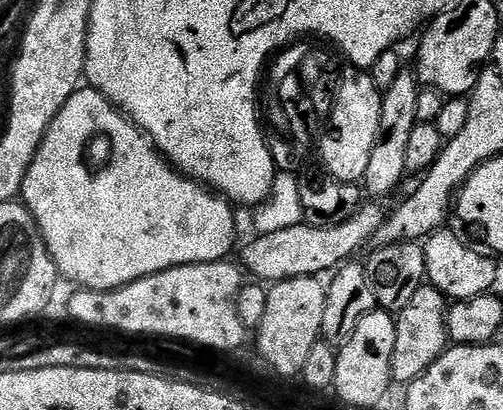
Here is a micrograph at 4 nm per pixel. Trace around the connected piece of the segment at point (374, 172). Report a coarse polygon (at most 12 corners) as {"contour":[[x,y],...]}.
{"contour":[[404,68],[383,91],[365,190],[383,200],[408,177],[421,83]]}

